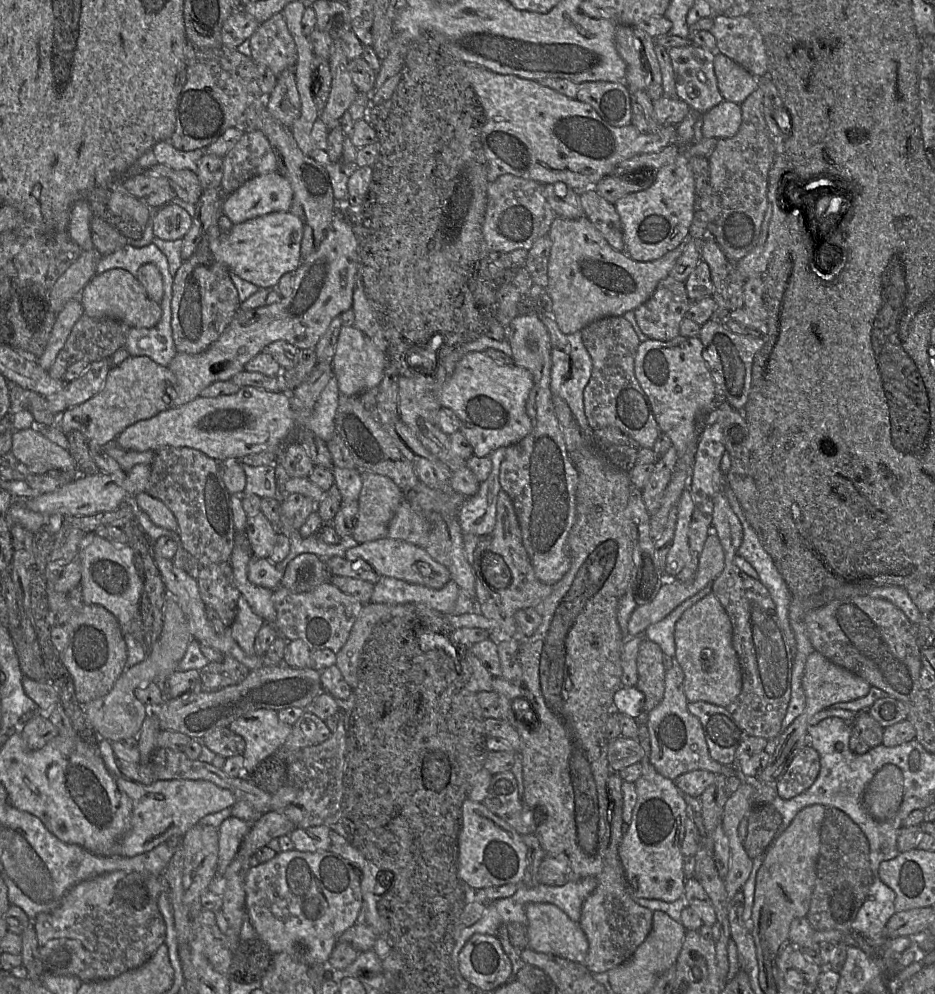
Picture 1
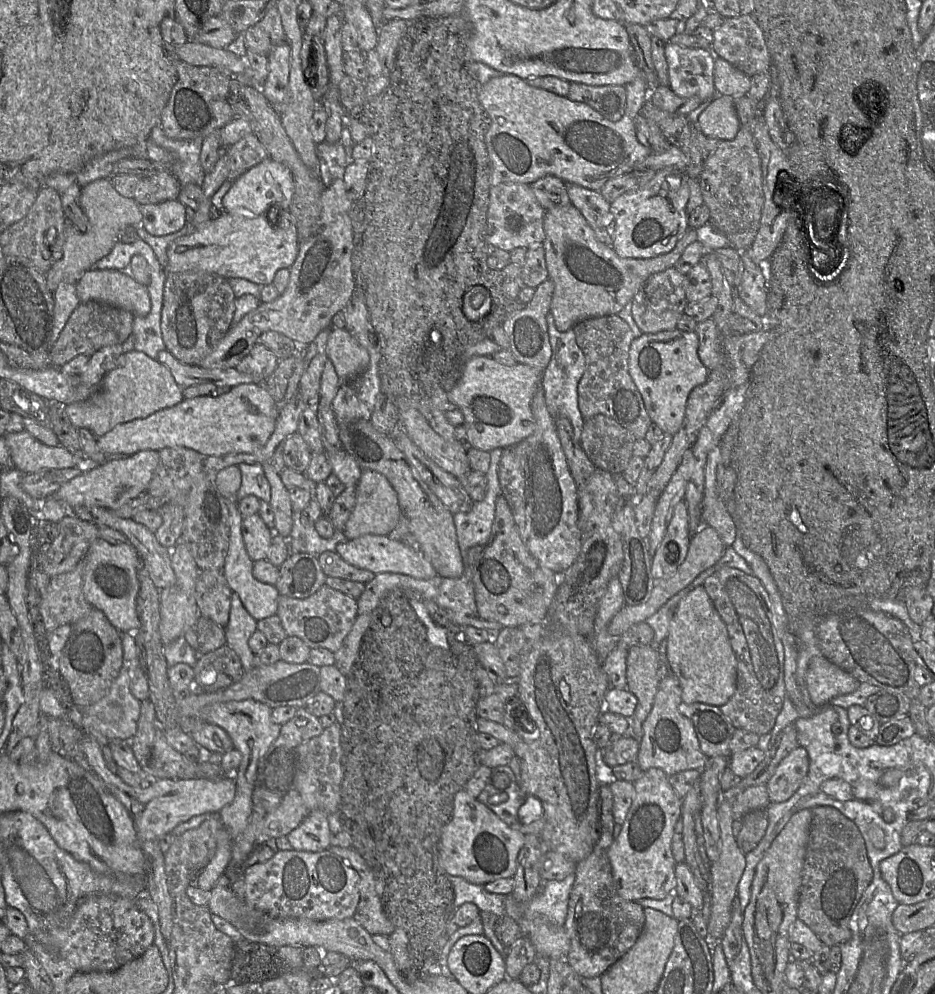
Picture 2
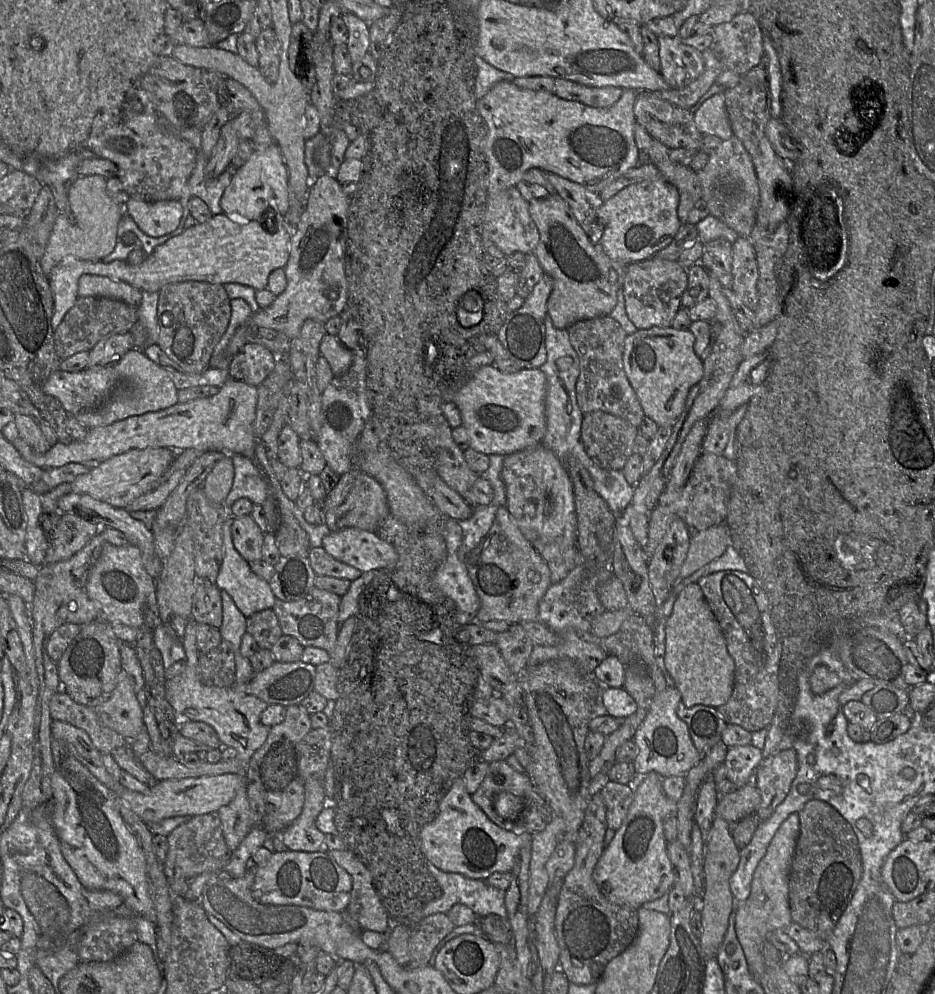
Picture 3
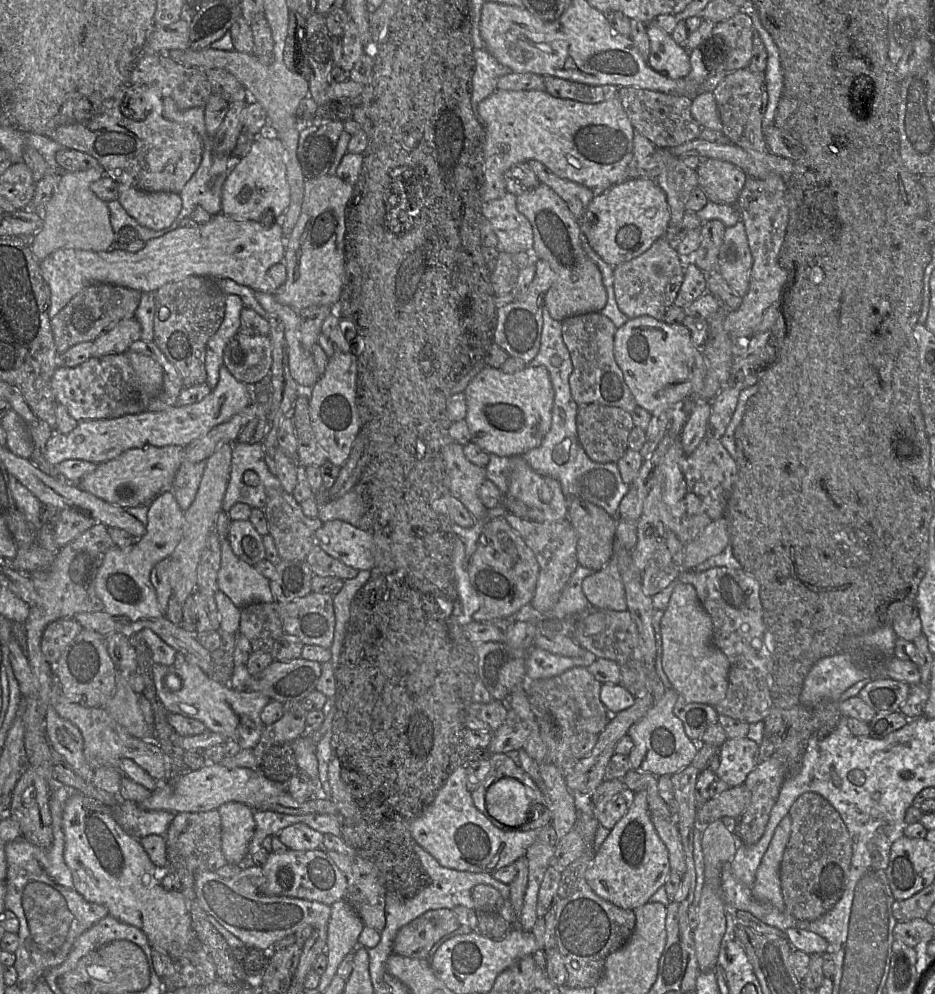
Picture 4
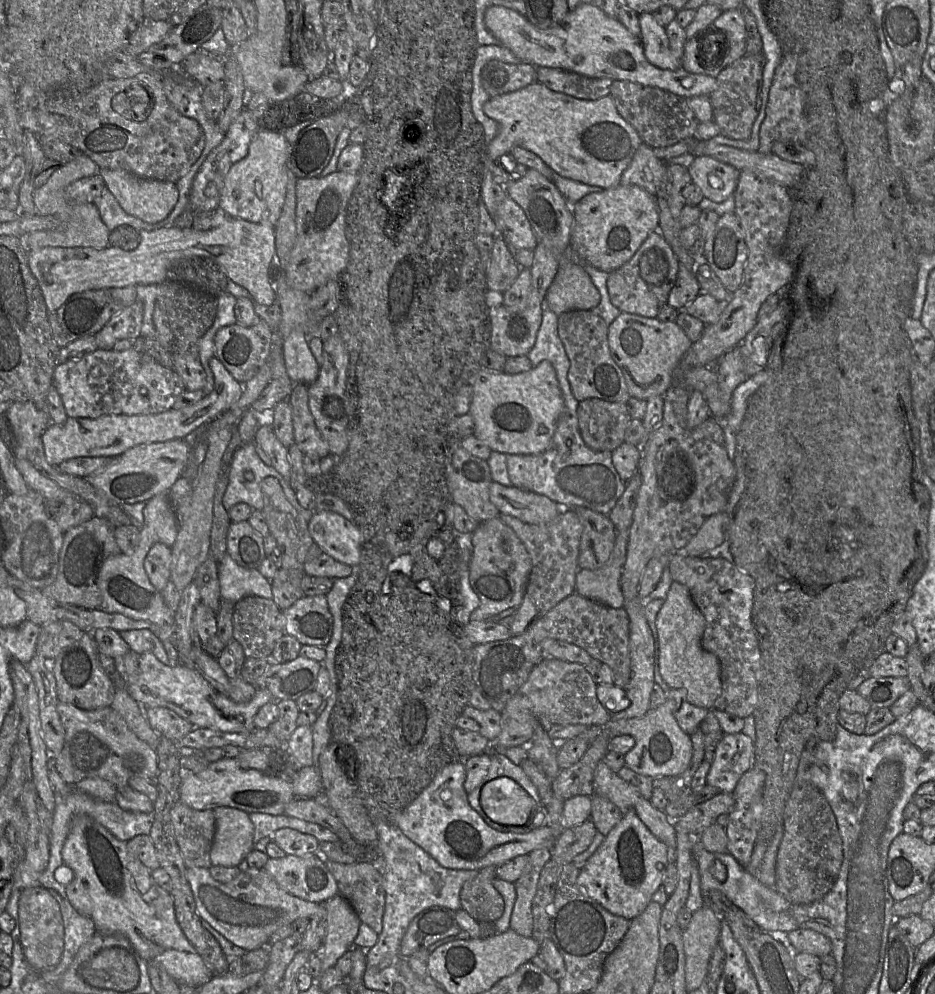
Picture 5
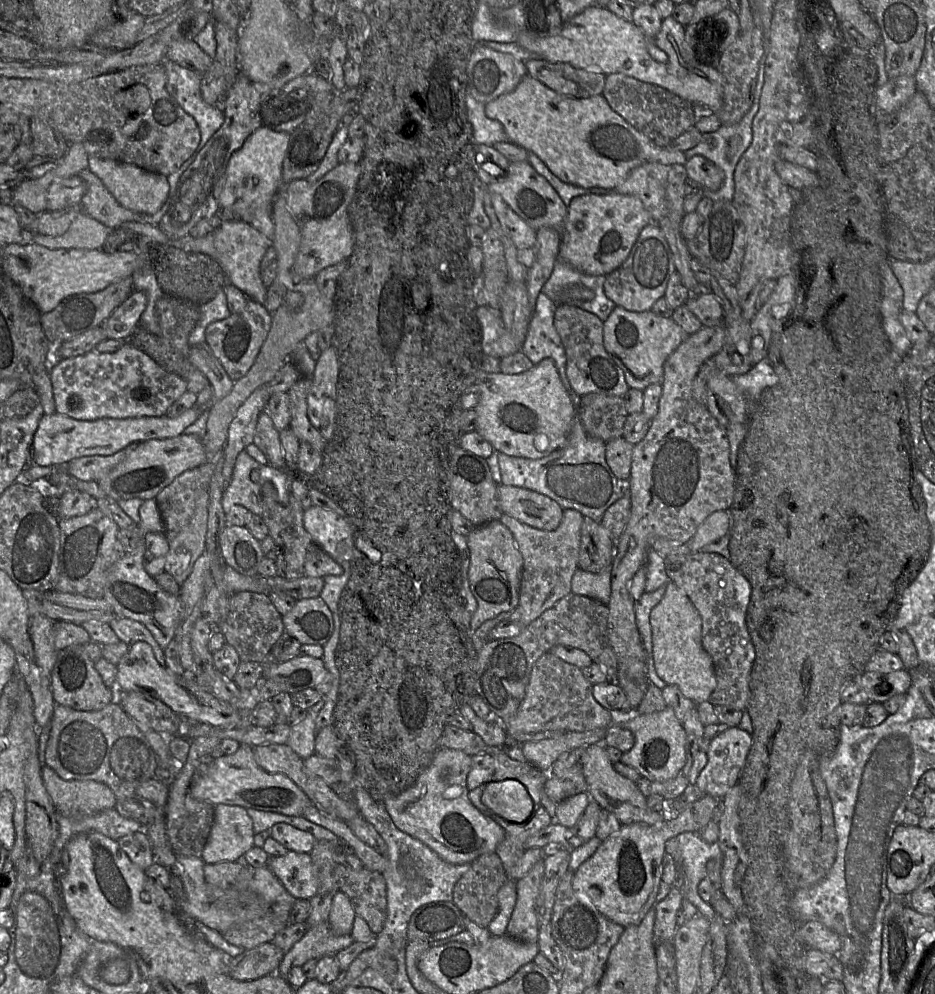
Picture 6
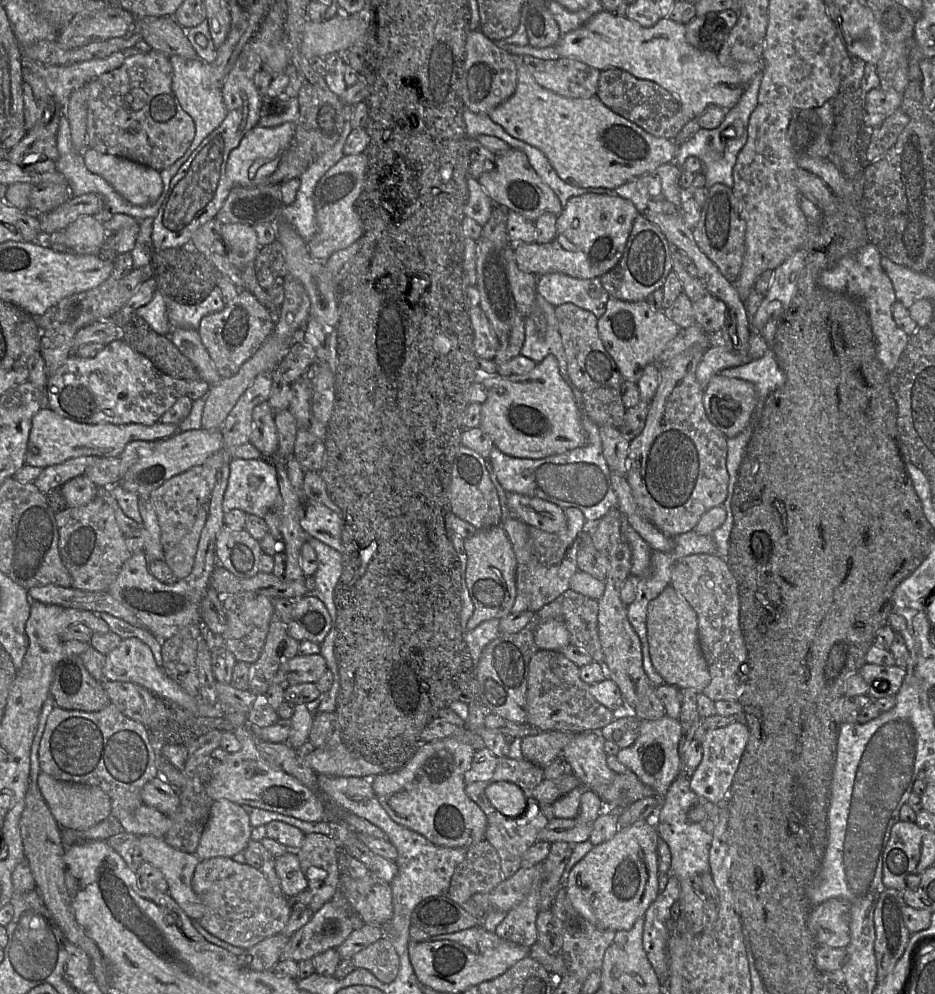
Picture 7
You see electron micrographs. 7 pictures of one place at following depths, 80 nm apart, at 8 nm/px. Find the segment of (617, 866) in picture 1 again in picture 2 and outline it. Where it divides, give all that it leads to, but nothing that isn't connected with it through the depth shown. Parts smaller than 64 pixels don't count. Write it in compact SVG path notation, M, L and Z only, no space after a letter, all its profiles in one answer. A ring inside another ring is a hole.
M609 784L600 786L600 835L592 852L576 864L575 880L570 892L568 911L564 922L564 929L570 939L570 950L567 963L581 978L600 977L621 957L623 957L638 940L644 924L644 908L637 902L623 899L617 892L612 875L612 868L608 858L608 850L614 841L615 826L613 816L613 794Z

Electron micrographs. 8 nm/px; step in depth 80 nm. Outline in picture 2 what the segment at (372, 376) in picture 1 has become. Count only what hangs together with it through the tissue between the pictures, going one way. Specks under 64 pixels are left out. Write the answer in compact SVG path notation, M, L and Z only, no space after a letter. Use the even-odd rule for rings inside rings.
M345 328L332 329L326 353L342 383L360 375L370 363L367 349L362 347Z

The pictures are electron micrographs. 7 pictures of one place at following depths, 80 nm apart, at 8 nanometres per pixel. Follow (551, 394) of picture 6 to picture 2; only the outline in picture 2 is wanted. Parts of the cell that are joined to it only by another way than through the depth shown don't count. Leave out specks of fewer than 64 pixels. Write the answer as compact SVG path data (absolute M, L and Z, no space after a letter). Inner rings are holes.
M476 357L466 363L461 379L447 392L447 399L456 405L463 414L463 426L467 431L472 448L490 453L496 448L515 445L530 435L535 429L535 420L531 411L532 399L541 386L542 373L536 368L519 364L512 367L496 362L493 357Z

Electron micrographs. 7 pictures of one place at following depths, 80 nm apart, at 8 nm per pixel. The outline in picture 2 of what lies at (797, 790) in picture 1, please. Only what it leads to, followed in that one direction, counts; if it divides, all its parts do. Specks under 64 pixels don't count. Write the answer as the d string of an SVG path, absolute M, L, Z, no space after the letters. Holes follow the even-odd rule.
M797 747L778 765L767 782L771 803L787 801L800 787L809 771L809 755L804 747Z

